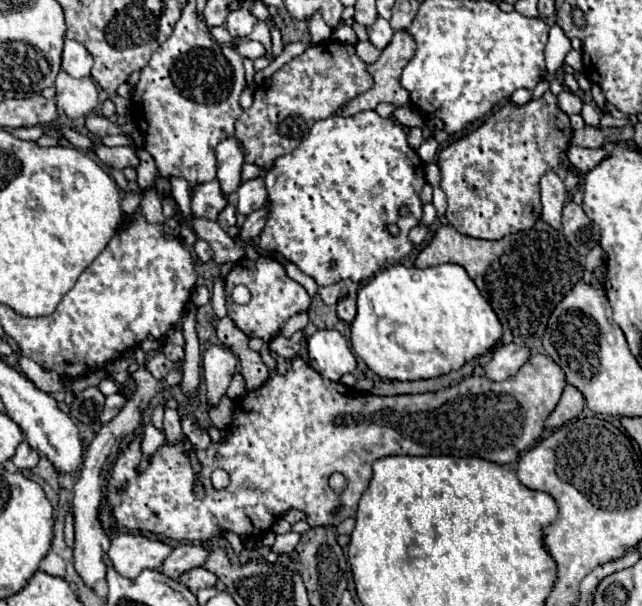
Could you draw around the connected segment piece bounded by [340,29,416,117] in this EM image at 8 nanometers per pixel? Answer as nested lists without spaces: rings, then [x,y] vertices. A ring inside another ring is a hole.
[[[404,29],[404,31],[396,31],[396,33],[394,33],[394,39],[392,39],[392,41],[390,41],[390,45],[382,51],[380,59],[368,67],[370,75],[374,77],[374,87],[372,87],[370,91],[366,91],[364,95],[360,95],[360,97],[352,99],[352,101],[350,101],[350,103],[342,109],[342,113],[340,113],[340,115],[350,117],[350,115],[356,115],[358,111],[376,109],[376,105],[378,105],[378,103],[406,105],[406,103],[410,101],[410,93],[408,93],[402,85],[400,85],[400,75],[402,75],[402,69],[404,69],[404,67],[408,65],[408,61],[412,59],[414,51],[416,51],[416,41],[414,41],[414,37],[412,37],[406,29]]]

